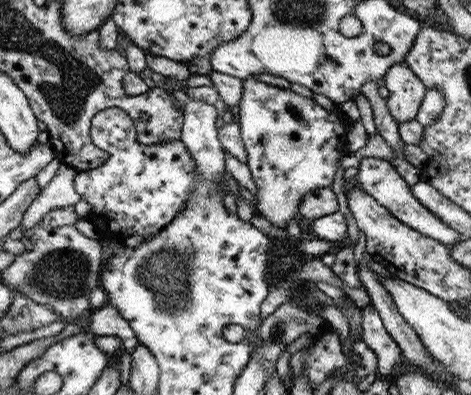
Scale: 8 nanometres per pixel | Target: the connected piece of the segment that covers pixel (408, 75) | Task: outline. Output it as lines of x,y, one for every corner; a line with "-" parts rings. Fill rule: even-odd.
404,61
393,64
383,78
389,92
385,103
390,118
396,124
414,120
427,88

